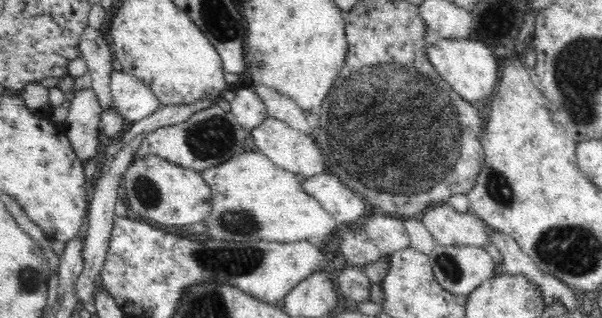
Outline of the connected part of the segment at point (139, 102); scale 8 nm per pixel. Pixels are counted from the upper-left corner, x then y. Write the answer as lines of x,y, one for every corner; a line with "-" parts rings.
113,70
109,86
119,114
130,123
140,121
160,108
156,94
136,76

